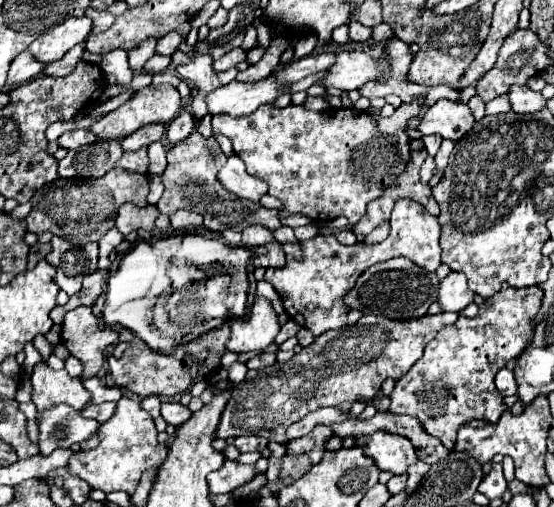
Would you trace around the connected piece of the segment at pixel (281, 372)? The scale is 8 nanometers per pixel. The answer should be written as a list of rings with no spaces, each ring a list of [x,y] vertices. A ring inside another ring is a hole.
[[[442,312],[424,315],[412,321],[396,321],[376,315],[362,315],[352,327],[332,329],[314,339],[314,343],[296,353],[288,363],[248,371],[246,379],[232,391],[230,401],[216,427],[216,437],[258,435],[276,443],[286,443],[286,427],[320,407],[350,409],[358,399],[372,401],[384,379],[400,379],[416,363],[442,325],[451,325],[460,313]],[[240,405],[240,421],[238,421]]]

